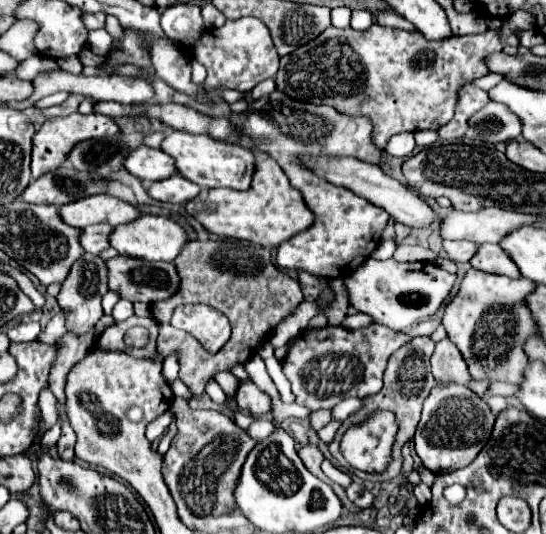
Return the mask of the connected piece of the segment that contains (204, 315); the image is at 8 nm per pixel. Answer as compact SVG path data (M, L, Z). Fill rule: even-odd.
M186 304L174 310L170 324L188 332L202 344L210 354L218 352L230 338L230 324L226 316L214 312L204 304Z

